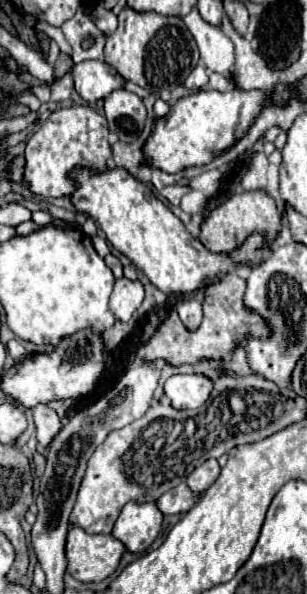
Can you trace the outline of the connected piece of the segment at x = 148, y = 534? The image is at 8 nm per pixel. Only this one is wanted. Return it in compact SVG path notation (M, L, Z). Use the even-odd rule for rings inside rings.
M127 503L117 517L111 535L119 539L127 551L143 553L159 535L163 515L155 503Z

